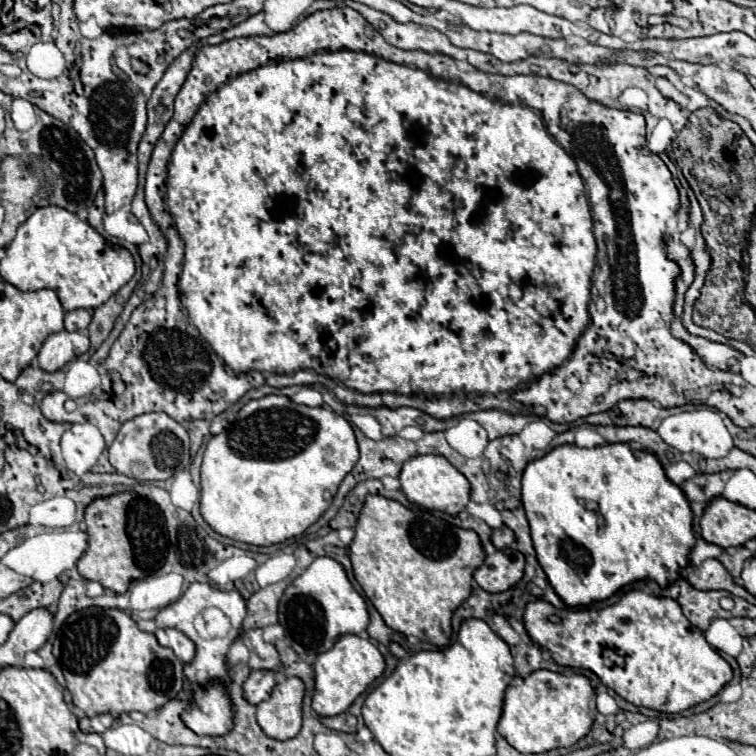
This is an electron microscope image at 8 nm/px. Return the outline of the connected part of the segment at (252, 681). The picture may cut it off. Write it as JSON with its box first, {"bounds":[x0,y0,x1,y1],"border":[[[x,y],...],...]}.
{"bounds":[243,670,277,704],"border":[[[257,670],[257,672],[251,672],[251,676],[247,678],[247,682],[243,684],[243,690],[245,690],[245,698],[251,702],[251,704],[259,704],[263,700],[267,700],[275,688],[275,678],[277,678],[277,672],[269,672],[269,670]]]}

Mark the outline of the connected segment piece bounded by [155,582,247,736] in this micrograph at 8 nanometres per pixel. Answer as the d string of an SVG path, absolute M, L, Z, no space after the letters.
M193 582L185 594L159 610L157 628L177 628L195 642L195 658L183 666L183 676L193 684L193 698L181 714L183 724L199 736L225 736L233 728L233 702L225 684L229 684L227 648L235 642L247 616L245 598L239 590L219 590L209 582Z

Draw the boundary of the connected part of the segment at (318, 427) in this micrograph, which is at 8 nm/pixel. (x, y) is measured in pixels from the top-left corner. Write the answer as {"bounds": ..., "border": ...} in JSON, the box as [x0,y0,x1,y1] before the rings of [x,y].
{"bounds":[201,396,357,546],"border":[[[263,396],[247,402],[237,420],[221,434],[213,436],[205,448],[201,464],[201,516],[221,536],[271,546],[303,534],[329,508],[341,480],[357,464],[357,442],[351,424],[329,408],[295,404],[287,396]]]}

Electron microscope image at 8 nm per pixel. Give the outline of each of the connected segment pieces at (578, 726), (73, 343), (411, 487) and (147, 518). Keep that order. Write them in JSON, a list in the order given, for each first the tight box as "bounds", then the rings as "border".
[{"bounds":[497,670,595,754],"border":[[[537,670],[529,674],[519,686],[509,686],[505,692],[505,704],[503,704],[503,716],[497,724],[497,732],[519,752],[525,754],[537,754],[547,752],[561,746],[573,746],[577,740],[581,740],[593,726],[595,712],[591,708],[589,716],[589,698],[595,698],[595,692],[591,688],[591,682],[583,674],[571,674],[563,676],[561,673],[549,672],[549,670]]]},{"bounds":[39,330,89,372],"border":[[[61,330],[49,336],[39,350],[39,366],[47,372],[55,372],[63,368],[69,360],[85,354],[89,350],[89,336],[87,332],[67,332]]]},{"bounds":[399,456,471,514],"border":[[[415,456],[403,464],[399,474],[401,490],[409,498],[409,502],[419,504],[429,510],[441,510],[447,514],[459,514],[465,510],[467,502],[471,500],[471,484],[453,464],[449,464],[443,456]]]},{"bounds":[77,492,167,594],"border":[[[119,492],[105,498],[95,498],[85,508],[85,526],[89,548],[77,562],[77,570],[85,580],[97,580],[107,590],[125,594],[133,580],[157,572],[167,556],[167,528],[161,508],[135,492]]]}]

